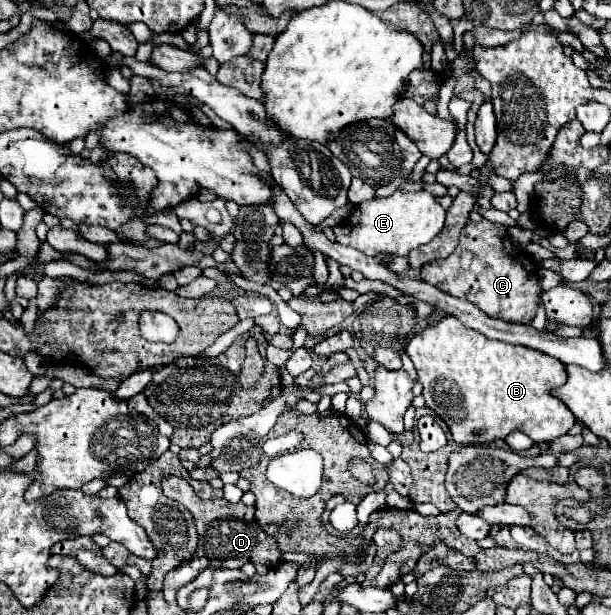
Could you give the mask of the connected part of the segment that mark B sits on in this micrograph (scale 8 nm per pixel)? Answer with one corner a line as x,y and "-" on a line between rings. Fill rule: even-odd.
445,317
437,325
427,325
423,333
415,335
409,341
407,355
411,357
417,369
417,379
423,385
425,405
447,423
455,443
461,445
491,443
495,439
505,439
511,431
523,431
535,443
543,443
565,435
575,425
573,413
549,393
551,387
563,385
567,379
565,365
559,359
553,359
551,355
531,351
529,347
487,339
485,335
467,329
465,325
459,323
459,319
453,317

